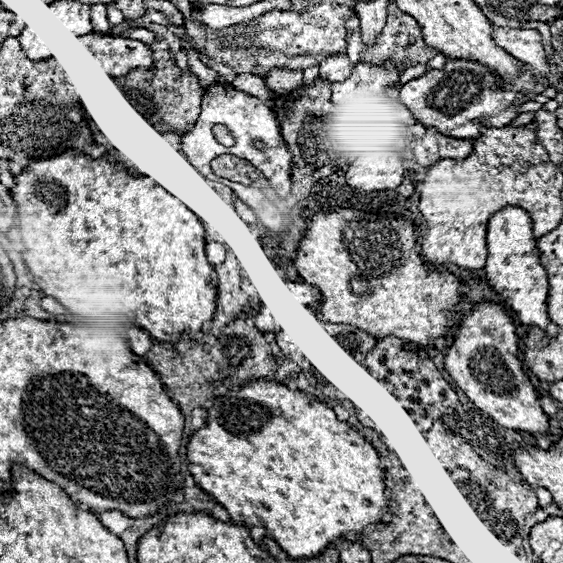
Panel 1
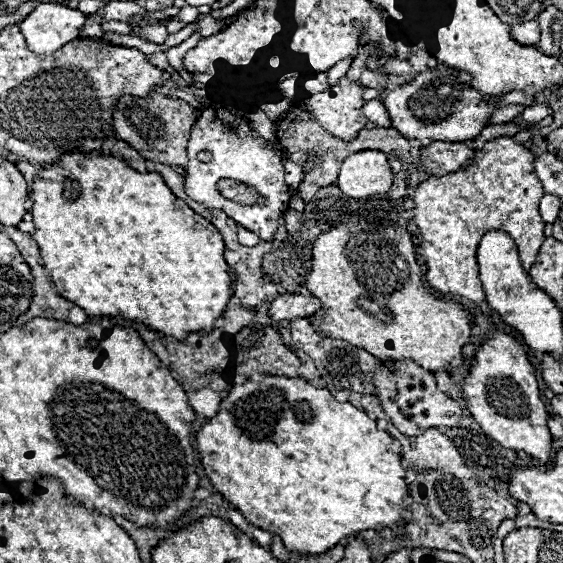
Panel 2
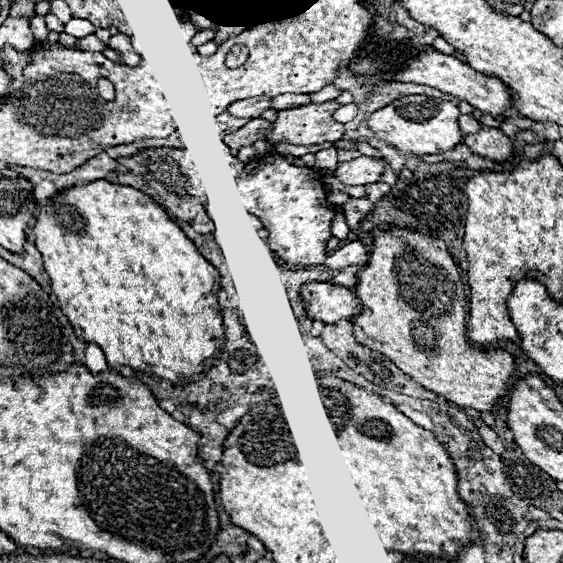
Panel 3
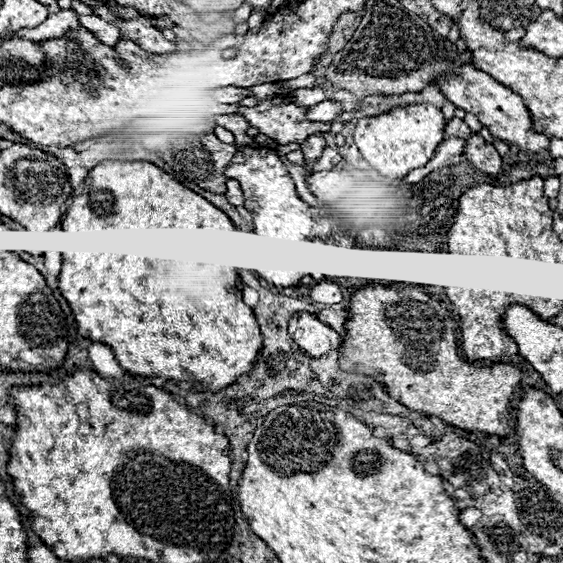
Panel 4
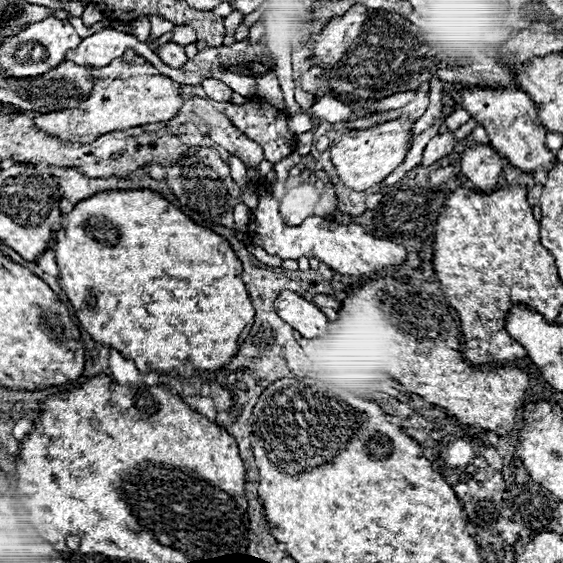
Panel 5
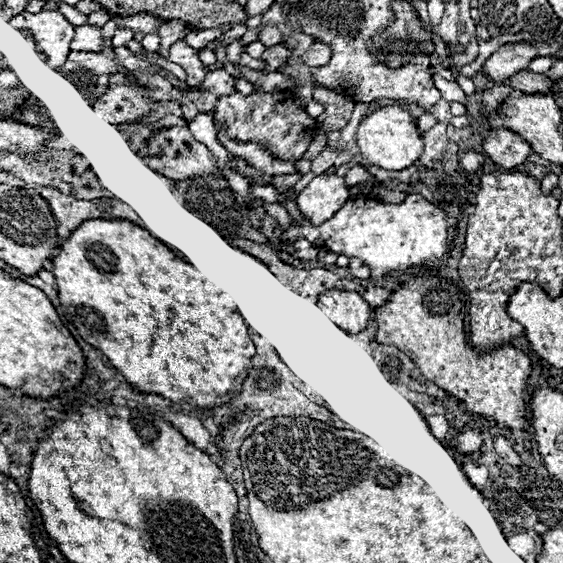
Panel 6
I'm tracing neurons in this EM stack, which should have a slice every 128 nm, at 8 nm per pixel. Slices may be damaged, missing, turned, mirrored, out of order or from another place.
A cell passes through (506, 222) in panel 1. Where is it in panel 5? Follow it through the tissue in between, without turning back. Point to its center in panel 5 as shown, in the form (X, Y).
(555, 349)

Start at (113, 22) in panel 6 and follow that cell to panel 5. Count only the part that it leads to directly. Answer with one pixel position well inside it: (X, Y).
(159, 27)

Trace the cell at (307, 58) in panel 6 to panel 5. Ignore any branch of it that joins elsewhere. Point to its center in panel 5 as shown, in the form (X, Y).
(389, 56)

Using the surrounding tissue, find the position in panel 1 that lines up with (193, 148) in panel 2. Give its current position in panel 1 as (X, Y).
(202, 128)

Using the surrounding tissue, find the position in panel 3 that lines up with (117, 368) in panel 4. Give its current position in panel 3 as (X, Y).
(109, 375)

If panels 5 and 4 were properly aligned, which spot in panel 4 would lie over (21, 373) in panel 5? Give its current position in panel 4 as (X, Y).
(7, 371)

